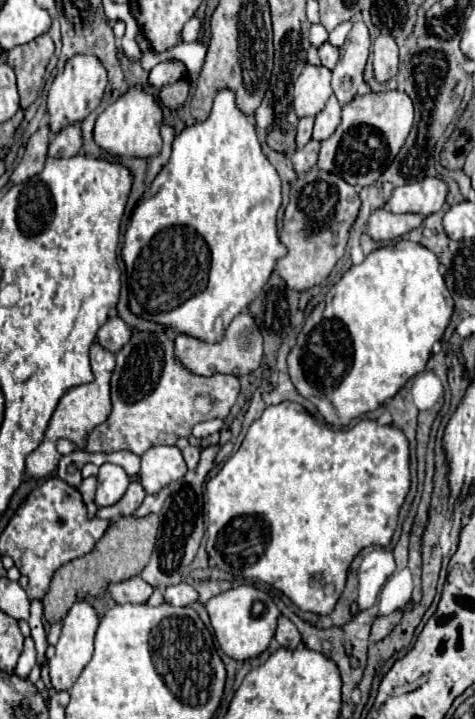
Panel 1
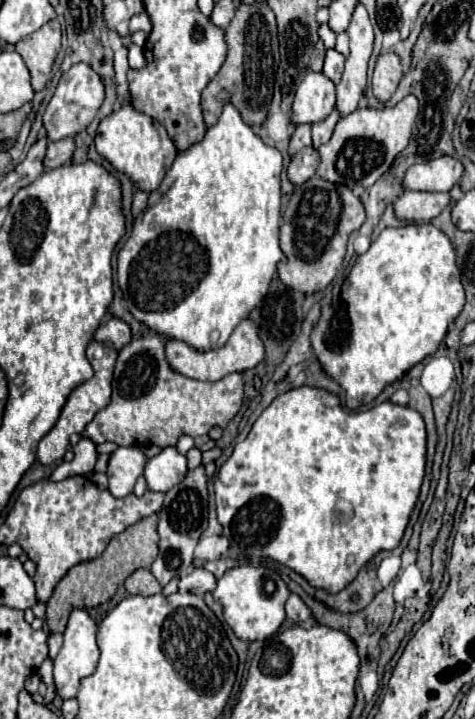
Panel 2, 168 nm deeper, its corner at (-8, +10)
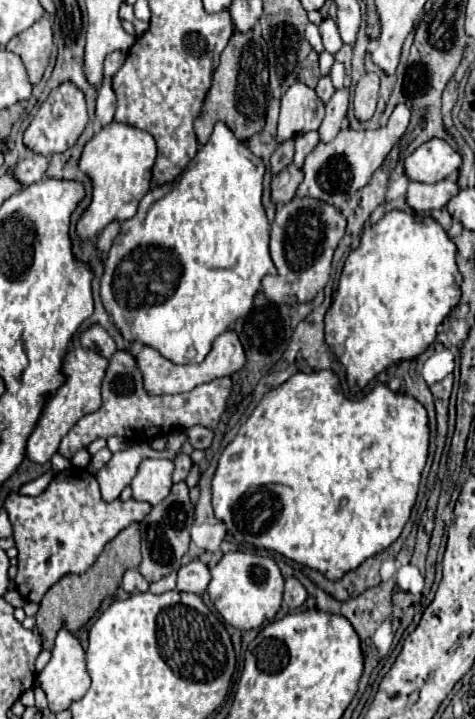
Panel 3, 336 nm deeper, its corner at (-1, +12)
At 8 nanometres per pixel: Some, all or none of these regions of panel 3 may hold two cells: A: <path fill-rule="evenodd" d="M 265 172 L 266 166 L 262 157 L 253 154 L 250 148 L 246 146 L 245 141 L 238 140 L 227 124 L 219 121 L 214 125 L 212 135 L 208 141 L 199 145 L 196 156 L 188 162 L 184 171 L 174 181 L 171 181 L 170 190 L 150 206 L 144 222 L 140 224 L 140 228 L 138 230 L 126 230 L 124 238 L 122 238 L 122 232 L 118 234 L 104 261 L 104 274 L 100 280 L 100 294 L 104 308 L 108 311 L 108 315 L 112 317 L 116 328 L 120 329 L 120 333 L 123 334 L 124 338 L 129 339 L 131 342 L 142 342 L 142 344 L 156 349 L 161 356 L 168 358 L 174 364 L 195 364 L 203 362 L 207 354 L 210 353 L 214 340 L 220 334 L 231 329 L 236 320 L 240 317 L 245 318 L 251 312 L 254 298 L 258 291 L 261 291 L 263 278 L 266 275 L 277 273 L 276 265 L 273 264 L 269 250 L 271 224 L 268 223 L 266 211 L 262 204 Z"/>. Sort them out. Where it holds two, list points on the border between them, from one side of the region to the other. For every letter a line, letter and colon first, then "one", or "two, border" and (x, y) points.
A: one

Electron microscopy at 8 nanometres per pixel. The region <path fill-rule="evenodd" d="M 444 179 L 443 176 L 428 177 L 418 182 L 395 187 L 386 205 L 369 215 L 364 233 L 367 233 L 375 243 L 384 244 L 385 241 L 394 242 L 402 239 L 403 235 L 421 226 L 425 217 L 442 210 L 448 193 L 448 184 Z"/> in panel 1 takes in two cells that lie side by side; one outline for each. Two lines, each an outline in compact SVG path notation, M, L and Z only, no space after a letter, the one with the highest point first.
M443 176L395 187L386 207L393 213L410 213L425 217L442 210L446 203L448 184Z
M381 207L369 215L364 233L375 243L394 242L403 235L421 226L424 216L410 213L393 213L388 207Z

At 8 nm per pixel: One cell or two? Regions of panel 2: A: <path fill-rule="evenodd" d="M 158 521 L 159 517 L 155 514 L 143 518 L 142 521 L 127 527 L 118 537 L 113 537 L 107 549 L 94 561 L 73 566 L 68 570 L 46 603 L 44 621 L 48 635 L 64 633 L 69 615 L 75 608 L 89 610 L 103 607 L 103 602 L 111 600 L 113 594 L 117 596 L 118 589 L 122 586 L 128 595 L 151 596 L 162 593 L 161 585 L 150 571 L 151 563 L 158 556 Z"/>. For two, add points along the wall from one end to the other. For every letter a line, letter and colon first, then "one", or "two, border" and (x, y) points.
A: two, border (149, 569), (144, 567), (136, 569), (123, 582), (123, 585)

